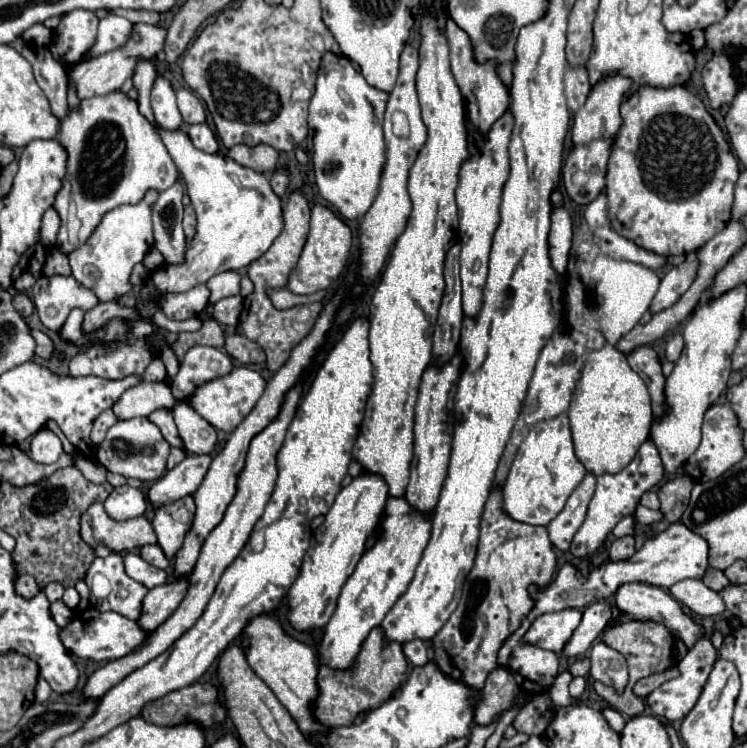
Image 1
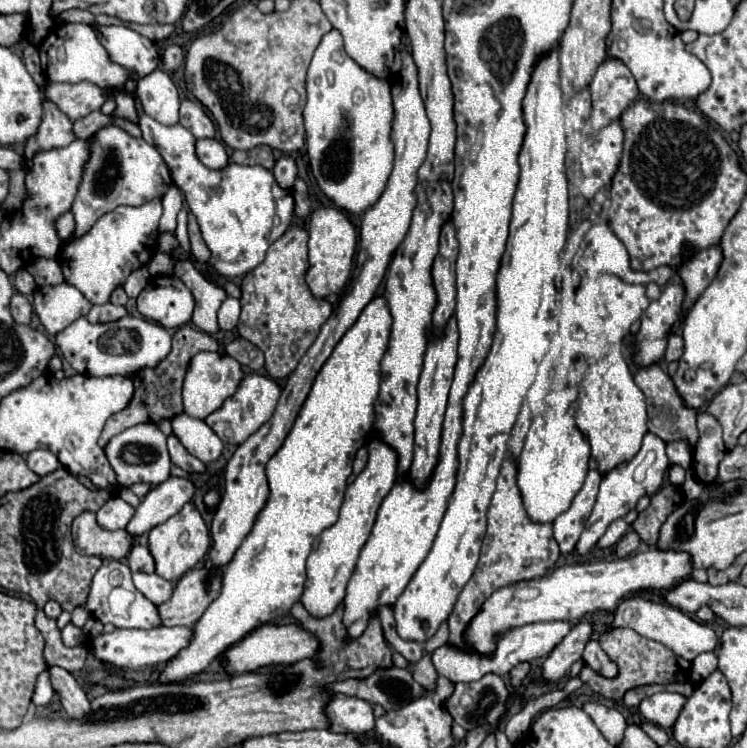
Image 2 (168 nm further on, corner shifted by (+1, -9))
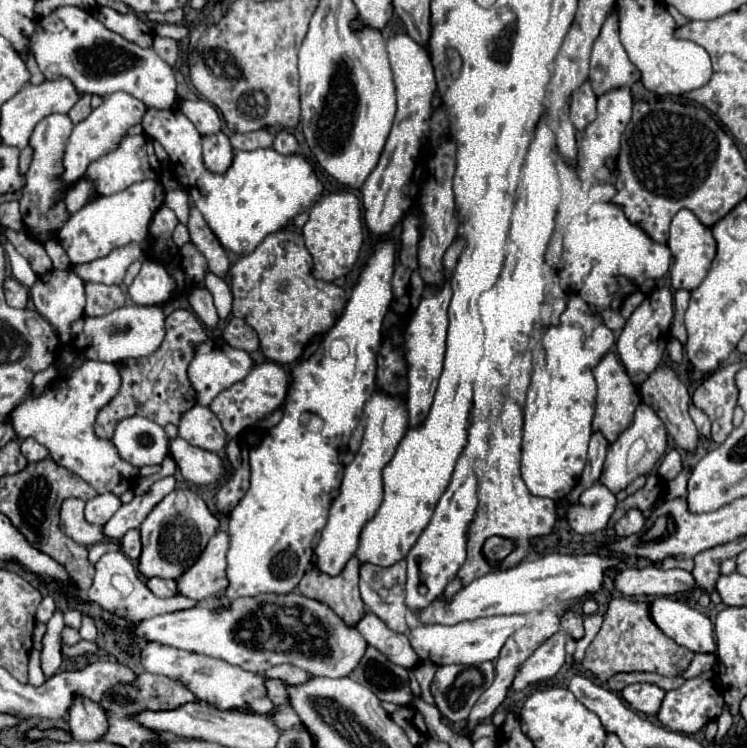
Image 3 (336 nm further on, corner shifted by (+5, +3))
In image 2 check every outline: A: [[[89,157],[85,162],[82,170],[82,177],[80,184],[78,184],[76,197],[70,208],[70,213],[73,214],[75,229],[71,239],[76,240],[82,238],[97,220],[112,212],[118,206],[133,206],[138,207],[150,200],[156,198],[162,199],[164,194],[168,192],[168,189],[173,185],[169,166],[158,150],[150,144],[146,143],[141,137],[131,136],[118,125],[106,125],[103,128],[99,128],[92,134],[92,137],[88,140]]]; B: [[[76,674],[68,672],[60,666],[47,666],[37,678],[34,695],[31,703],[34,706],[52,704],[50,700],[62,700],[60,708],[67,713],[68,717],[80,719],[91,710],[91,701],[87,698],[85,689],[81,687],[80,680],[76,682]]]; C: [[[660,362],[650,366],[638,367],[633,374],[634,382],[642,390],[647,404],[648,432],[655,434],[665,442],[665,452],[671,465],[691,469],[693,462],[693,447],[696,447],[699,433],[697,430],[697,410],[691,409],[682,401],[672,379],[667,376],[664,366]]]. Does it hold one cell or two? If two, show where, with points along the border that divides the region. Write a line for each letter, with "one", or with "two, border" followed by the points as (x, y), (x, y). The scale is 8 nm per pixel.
A: one
B: two, border (46, 669), (50, 683), (56, 697)
C: two, border (665, 443), (675, 439), (684, 439), (692, 447)

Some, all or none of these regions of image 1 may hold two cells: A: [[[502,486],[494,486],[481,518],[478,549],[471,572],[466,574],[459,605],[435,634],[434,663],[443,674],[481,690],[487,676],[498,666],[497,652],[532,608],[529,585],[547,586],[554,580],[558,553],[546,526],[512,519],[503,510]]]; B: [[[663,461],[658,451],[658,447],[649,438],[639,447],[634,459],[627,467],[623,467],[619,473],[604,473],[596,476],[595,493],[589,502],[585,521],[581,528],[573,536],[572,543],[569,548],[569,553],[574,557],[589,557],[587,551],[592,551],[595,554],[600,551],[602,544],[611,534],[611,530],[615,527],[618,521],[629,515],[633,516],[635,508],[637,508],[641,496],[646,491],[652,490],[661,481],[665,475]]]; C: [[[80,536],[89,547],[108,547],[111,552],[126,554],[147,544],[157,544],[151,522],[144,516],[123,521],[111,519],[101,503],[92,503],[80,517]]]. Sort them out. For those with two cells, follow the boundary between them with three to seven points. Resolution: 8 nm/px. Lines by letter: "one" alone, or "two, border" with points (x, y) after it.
A: one
B: one
C: one

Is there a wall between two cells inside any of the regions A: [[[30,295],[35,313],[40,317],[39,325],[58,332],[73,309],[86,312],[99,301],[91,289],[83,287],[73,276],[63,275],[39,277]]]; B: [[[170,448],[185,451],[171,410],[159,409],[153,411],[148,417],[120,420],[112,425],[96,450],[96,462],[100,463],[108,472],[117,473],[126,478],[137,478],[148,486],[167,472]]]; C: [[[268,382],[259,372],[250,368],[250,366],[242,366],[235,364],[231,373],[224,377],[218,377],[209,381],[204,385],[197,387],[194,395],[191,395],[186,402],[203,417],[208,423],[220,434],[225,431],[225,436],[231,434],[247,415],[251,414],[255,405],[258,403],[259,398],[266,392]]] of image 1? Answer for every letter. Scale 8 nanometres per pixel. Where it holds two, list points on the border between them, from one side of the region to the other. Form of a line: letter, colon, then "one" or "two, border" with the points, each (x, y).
A: one
B: two, border (148, 417), (159, 429), (162, 437), (170, 447)
C: one

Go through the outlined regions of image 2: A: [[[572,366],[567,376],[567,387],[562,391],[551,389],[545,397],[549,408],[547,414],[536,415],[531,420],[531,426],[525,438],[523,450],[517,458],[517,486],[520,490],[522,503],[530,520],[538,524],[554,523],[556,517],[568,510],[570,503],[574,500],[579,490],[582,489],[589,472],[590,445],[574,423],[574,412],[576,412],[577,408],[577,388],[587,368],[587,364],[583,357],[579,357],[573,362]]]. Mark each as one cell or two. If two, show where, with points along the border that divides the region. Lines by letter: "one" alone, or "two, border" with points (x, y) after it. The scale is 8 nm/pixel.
A: one

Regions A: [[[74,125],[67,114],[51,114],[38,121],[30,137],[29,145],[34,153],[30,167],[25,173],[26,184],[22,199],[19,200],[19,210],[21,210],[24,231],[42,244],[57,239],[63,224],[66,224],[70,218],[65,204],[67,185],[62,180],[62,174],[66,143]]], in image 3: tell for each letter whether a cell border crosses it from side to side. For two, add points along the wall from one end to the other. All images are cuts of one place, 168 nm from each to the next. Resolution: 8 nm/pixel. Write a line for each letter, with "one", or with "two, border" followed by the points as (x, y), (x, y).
A: one

